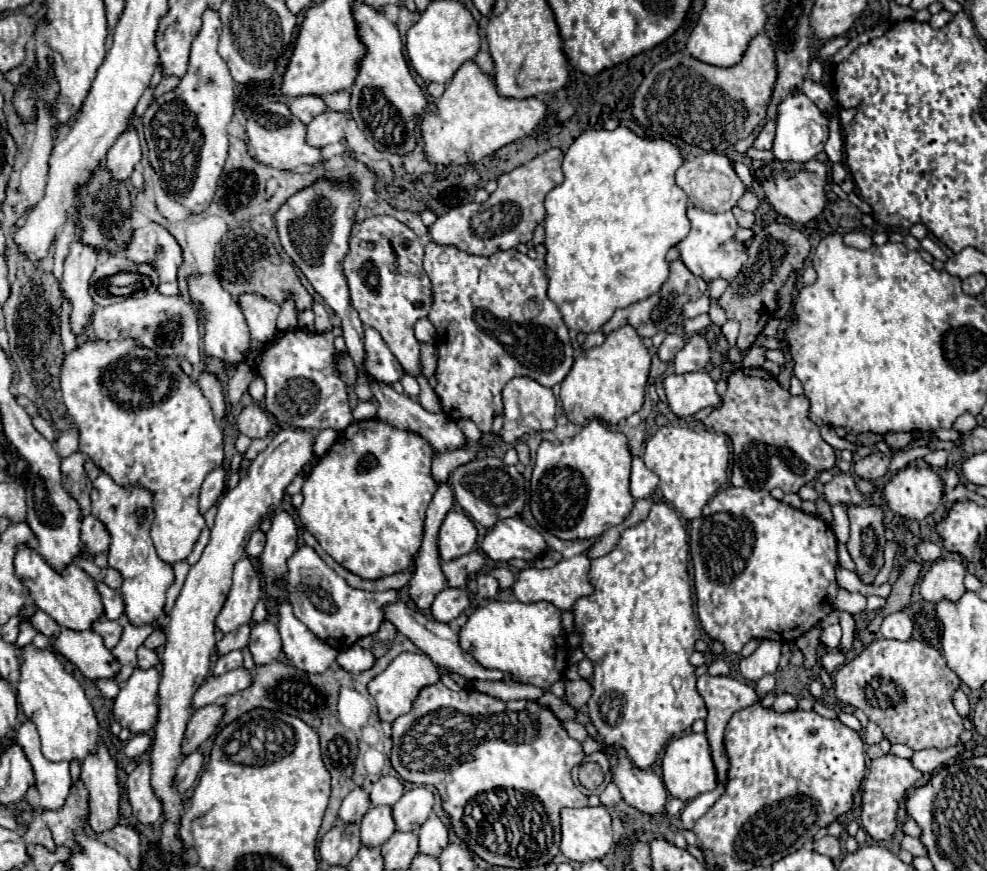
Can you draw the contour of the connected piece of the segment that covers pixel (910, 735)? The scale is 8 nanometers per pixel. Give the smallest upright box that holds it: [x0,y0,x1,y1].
[834,640,964,750]

